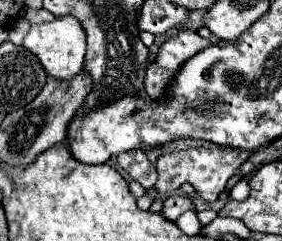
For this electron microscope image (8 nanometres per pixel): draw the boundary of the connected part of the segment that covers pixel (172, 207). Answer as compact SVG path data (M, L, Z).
M168 196L164 198L164 208L162 214L166 214L166 218L170 220L178 220L178 216L182 216L184 212L196 212L196 204L190 196Z

